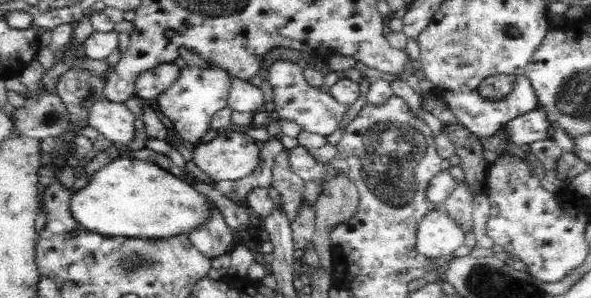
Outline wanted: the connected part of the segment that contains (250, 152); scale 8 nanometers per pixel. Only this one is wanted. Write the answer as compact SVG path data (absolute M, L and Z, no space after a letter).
M231 131L220 133L209 142L200 142L196 147L192 147L193 162L208 177L216 181L236 181L250 175L254 168L260 163L260 152L264 142L256 140L247 133Z

